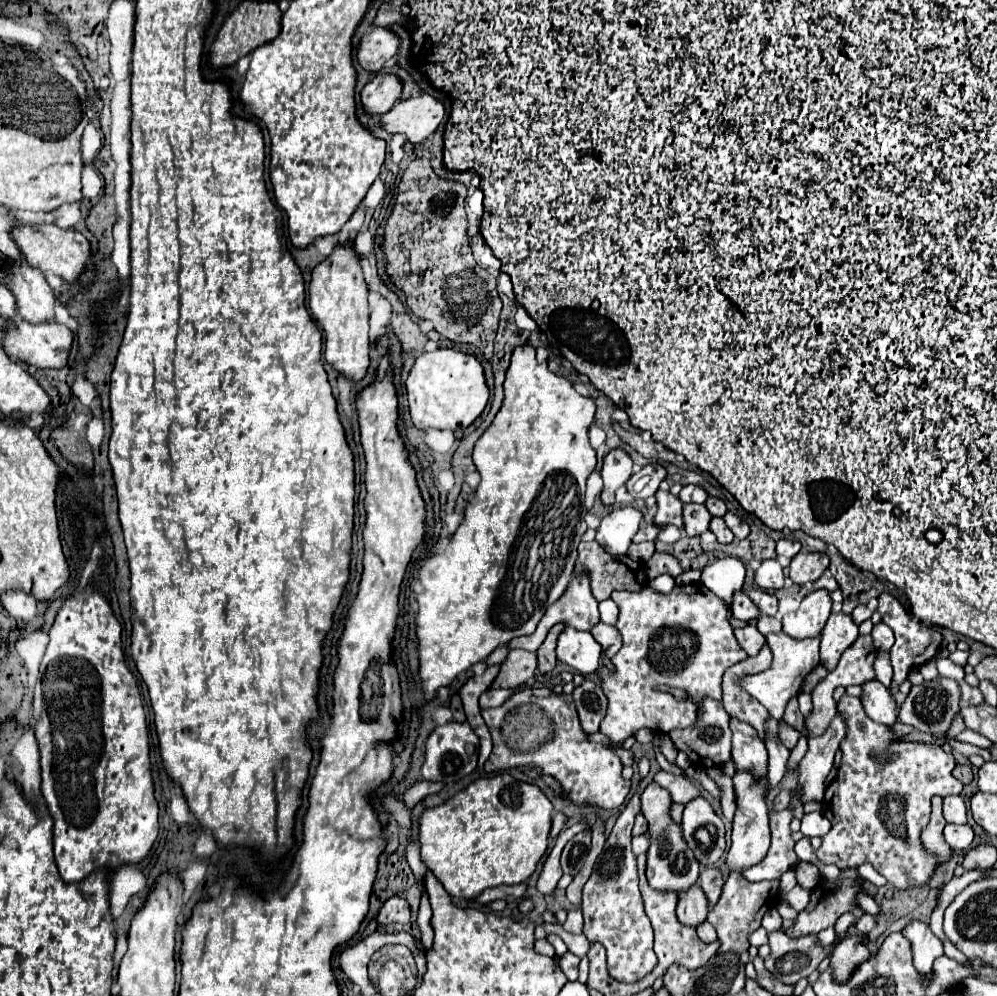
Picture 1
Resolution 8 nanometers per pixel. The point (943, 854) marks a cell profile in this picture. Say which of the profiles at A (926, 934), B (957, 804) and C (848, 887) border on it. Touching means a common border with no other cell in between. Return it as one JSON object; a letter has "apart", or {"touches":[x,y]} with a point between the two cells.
{"A":"apart","B":{"touches":[942,811]},"C":"apart"}

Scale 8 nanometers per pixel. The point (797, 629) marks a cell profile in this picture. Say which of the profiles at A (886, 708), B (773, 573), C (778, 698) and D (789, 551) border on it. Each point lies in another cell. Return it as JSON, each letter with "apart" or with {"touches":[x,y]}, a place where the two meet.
{"A":"apart","B":"apart","C":{"touches":[798,639]},"D":"apart"}

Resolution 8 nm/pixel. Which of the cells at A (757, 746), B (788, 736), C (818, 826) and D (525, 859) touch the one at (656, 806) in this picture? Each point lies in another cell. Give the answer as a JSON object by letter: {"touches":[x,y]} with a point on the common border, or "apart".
{"A":"apart","B":"apart","C":"apart","D":"apart"}

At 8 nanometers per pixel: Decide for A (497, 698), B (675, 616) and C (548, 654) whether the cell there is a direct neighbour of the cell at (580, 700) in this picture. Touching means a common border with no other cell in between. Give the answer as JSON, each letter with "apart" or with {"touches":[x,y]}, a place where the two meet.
{"A":"apart","B":{"touches":[606,705]},"C":"apart"}

